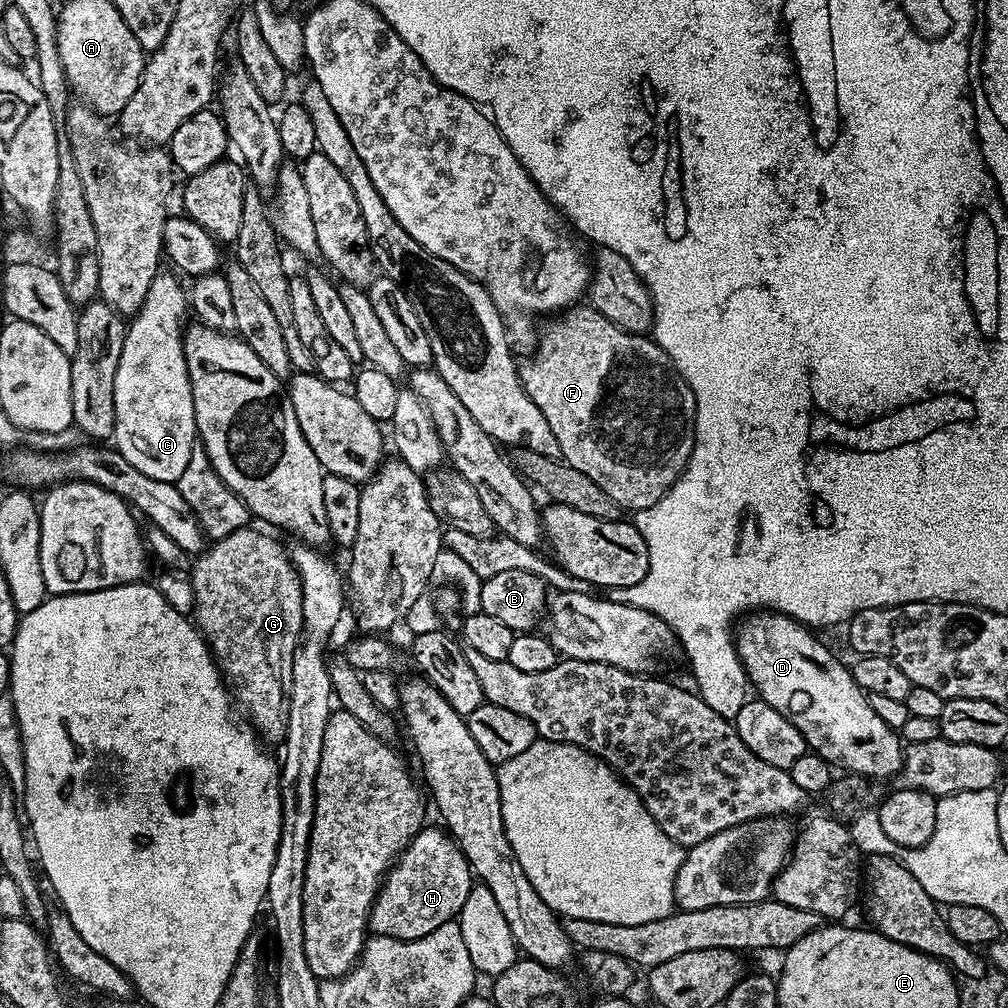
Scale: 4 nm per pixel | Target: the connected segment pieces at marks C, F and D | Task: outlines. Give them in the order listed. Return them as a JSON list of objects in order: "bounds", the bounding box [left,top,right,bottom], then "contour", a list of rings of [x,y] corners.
[{"bounds":[112,273,198,483],"contour":[[[157,273],[147,290],[146,301],[125,329],[122,355],[114,376],[115,430],[112,442],[115,451],[120,452],[142,474],[159,481],[175,483],[182,476],[182,471],[186,470],[198,433],[183,342],[183,330],[186,326],[184,318],[189,313],[190,300],[185,287],[183,290],[176,280],[178,278],[173,273],[170,274]]]},{"bounds":[518,306,696,510],"contour":[[[573,306],[545,320],[548,321],[541,328],[539,325],[538,328],[540,341],[536,344],[536,353],[533,354],[532,360],[526,361],[525,364],[523,361],[519,365],[518,371],[526,394],[534,402],[534,406],[538,406],[538,410],[542,410],[542,414],[546,414],[546,422],[550,422],[550,430],[554,430],[554,438],[558,438],[562,460],[575,470],[586,474],[591,481],[596,482],[614,502],[620,504],[621,509],[639,510],[654,506],[654,502],[661,500],[671,490],[674,482],[688,467],[688,459],[692,456],[696,445],[696,399],[690,386],[682,379],[680,371],[672,364],[669,356],[660,349],[655,339],[638,332],[627,332],[614,326],[614,322],[610,322],[610,318],[603,316],[596,308]]]},{"bounds":[734,610,904,778],"contour":[[[756,610],[745,615],[734,632],[736,654],[740,658],[743,675],[748,677],[748,683],[759,699],[774,706],[778,714],[798,726],[802,738],[806,738],[809,749],[817,756],[837,769],[845,768],[843,771],[848,774],[865,778],[895,777],[904,762],[902,741],[897,729],[886,726],[886,722],[882,722],[882,718],[870,710],[868,697],[854,682],[851,667],[843,664],[812,632],[815,631],[809,625],[801,624],[793,616],[785,616],[782,612]]]}]

